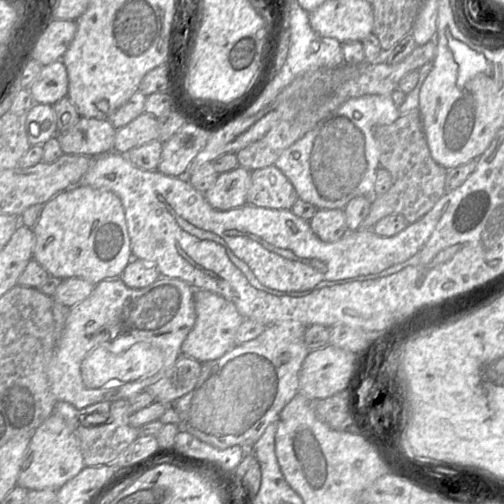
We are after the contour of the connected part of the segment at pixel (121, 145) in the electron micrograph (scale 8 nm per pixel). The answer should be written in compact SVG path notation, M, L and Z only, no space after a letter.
M143 112L125 126L116 129L113 151L126 154L130 149L158 139L157 118Z

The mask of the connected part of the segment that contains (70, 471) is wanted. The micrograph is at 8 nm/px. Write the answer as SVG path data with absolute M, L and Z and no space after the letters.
M58 414L50 415L32 434L17 485L27 490L58 490L85 467L79 441L66 421Z

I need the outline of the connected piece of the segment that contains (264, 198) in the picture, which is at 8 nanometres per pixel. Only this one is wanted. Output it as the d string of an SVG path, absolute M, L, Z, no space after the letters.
M274 165L251 171L247 203L271 208L289 209L298 199L288 178Z

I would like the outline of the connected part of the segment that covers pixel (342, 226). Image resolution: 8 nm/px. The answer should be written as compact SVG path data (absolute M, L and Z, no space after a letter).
M318 209L309 220L316 236L323 242L336 242L348 233L343 209Z

